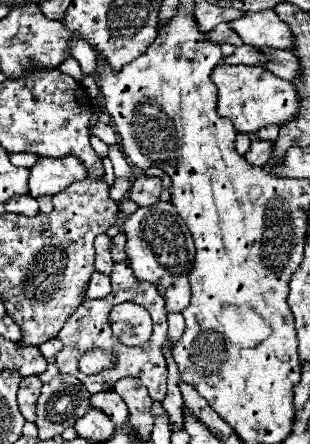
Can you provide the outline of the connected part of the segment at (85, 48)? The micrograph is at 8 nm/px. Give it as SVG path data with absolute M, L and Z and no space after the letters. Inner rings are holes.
M81 38L71 40L71 48L73 48L73 58L81 64L83 74L93 74L97 70L97 54L95 54L95 50Z

